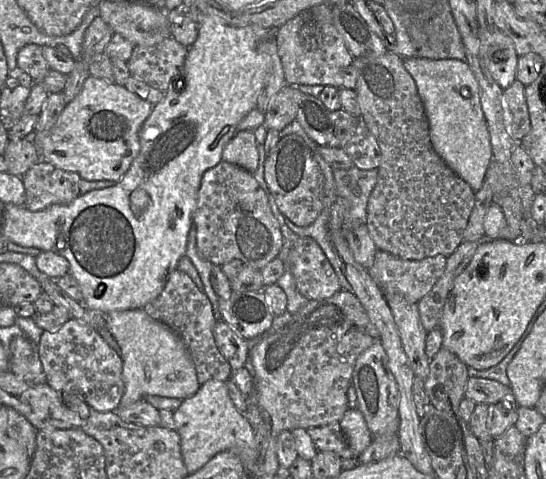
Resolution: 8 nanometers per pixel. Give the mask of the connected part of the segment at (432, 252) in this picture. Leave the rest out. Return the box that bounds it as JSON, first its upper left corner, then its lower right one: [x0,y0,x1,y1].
[351,51,475,260]

